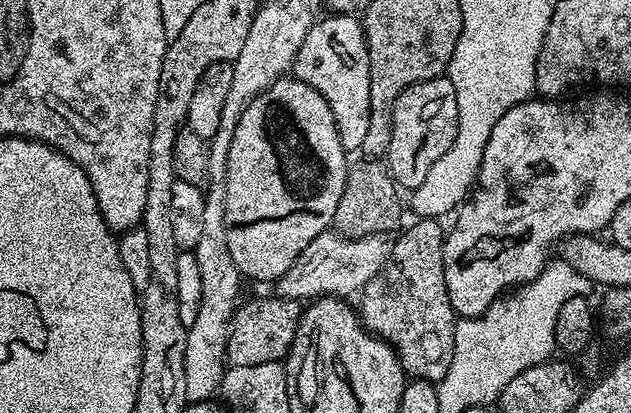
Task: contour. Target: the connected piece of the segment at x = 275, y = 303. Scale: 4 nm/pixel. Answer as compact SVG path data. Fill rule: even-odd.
M270 295L238 304L229 328L225 360L232 367L255 367L259 363L284 362L301 323L303 305L286 297Z

